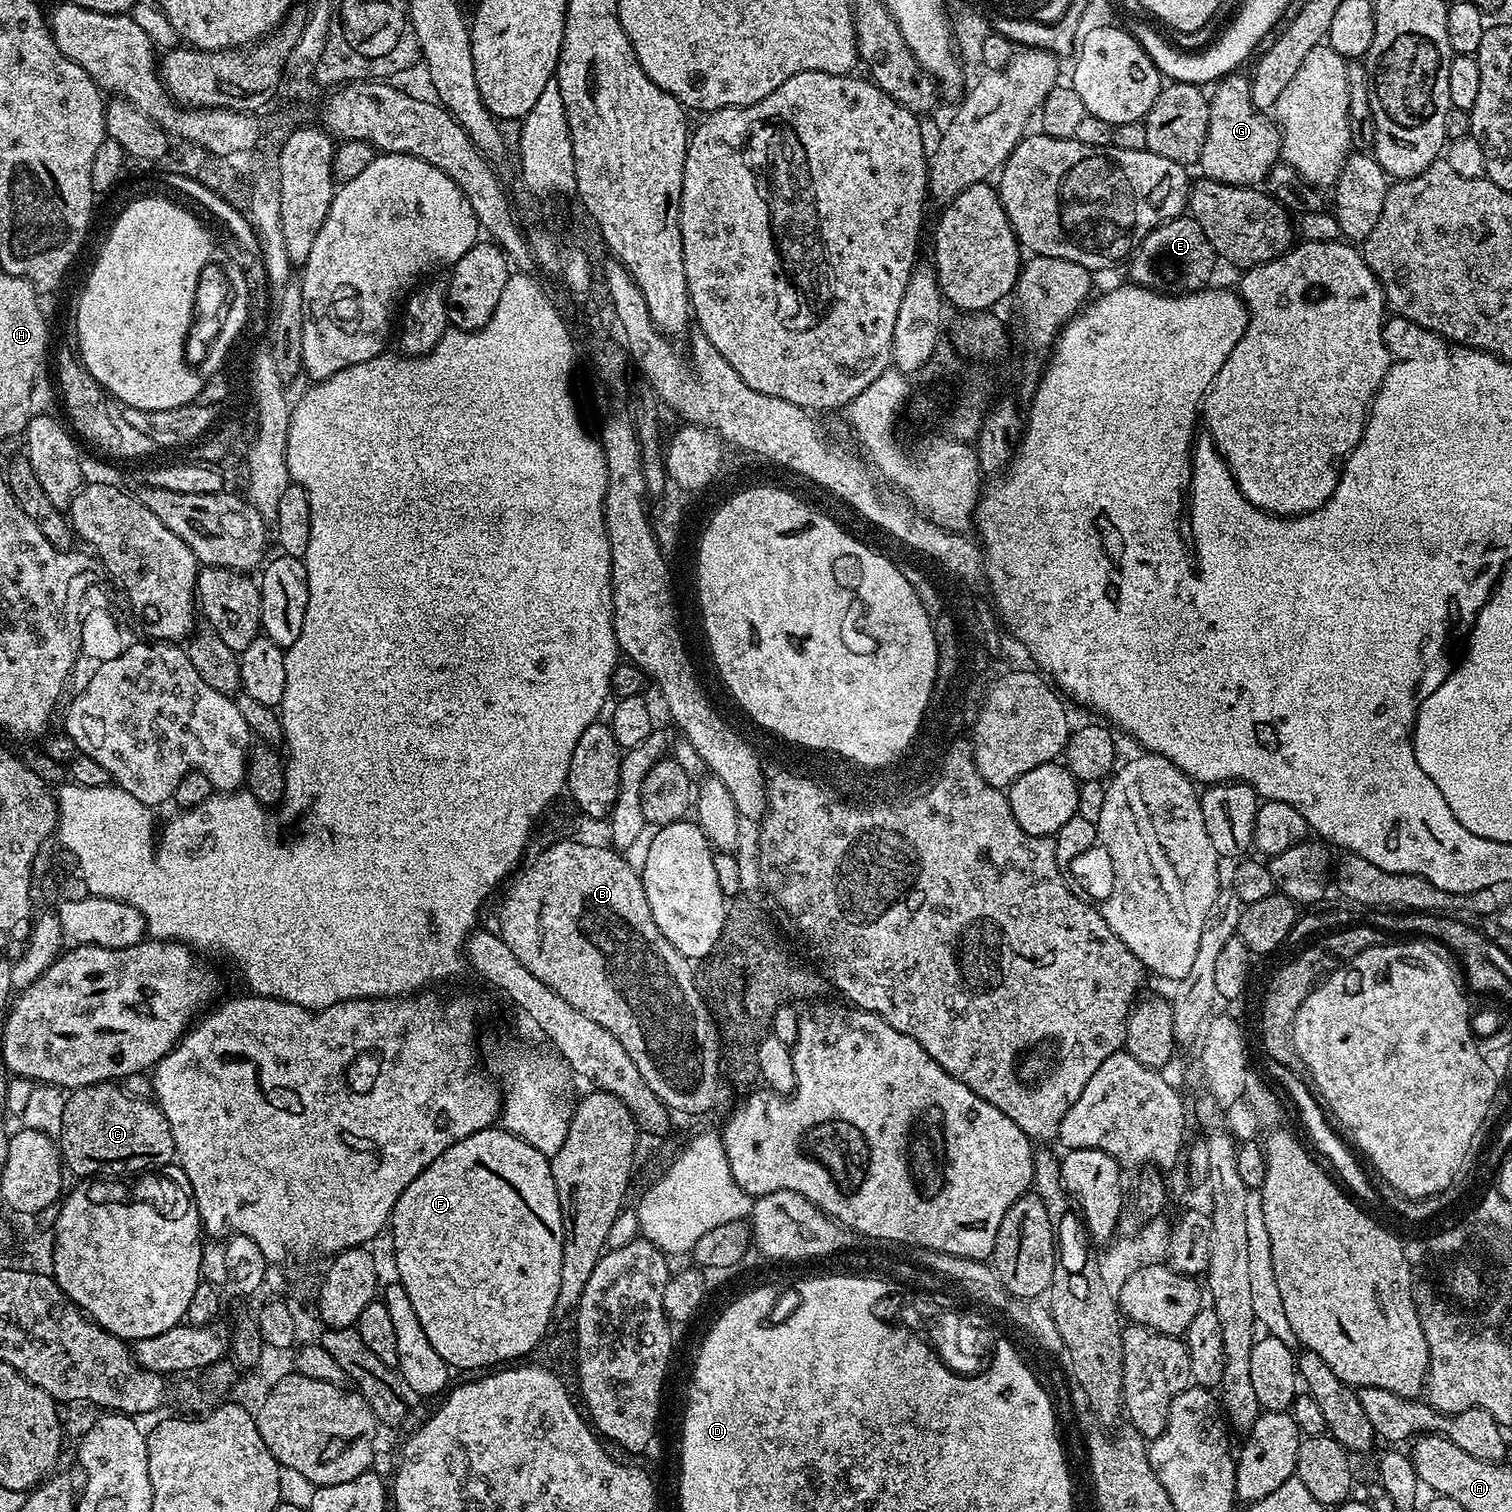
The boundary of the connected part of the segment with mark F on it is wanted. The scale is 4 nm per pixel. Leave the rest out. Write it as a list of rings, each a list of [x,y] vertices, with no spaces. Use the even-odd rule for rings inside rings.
[[[493,1126],[491,1128],[483,1128],[474,1134],[470,1134],[466,1138],[462,1138],[462,1142],[454,1142],[454,1146],[450,1146],[442,1154],[438,1154],[438,1158],[434,1158],[434,1162],[430,1162],[430,1166],[426,1166],[426,1170],[422,1170],[422,1174],[418,1174],[418,1178],[414,1178],[414,1182],[410,1182],[410,1186],[406,1186],[402,1190],[402,1194],[398,1198],[398,1202],[392,1207],[392,1219],[390,1221],[390,1233],[392,1232],[392,1252],[396,1255],[396,1276],[395,1279],[406,1290],[406,1295],[410,1298],[410,1302],[414,1305],[414,1310],[418,1314],[418,1322],[422,1322],[422,1330],[426,1330],[426,1338],[430,1338],[430,1346],[434,1346],[434,1350],[438,1350],[438,1354],[453,1369],[456,1368],[484,1368],[480,1370],[488,1370],[493,1366],[503,1365],[505,1362],[516,1362],[519,1356],[527,1357],[536,1349],[538,1342],[549,1335],[550,1328],[548,1323],[554,1320],[556,1311],[556,1299],[558,1298],[558,1290],[560,1289],[560,1279],[562,1278],[562,1254],[564,1253],[564,1227],[562,1226],[562,1210],[558,1202],[558,1190],[554,1186],[554,1174],[552,1173],[552,1162],[549,1157],[542,1154],[542,1150],[534,1150],[534,1146],[530,1146],[530,1142],[526,1142],[522,1138],[518,1138],[513,1132],[508,1132],[503,1126]]]

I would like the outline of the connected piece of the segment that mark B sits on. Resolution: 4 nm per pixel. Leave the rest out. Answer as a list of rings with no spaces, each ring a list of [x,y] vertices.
[[[580,838],[570,840],[560,840],[557,844],[551,844],[541,856],[535,857],[531,861],[532,865],[521,874],[516,880],[516,885],[508,892],[508,897],[504,900],[504,905],[500,908],[500,916],[504,919],[504,929],[502,935],[506,946],[514,950],[514,958],[538,978],[538,982],[546,982],[558,998],[566,998],[574,1010],[582,1010],[586,1018],[594,1018],[598,1026],[606,1026],[618,1042],[622,1042],[626,1054],[630,1054],[634,1066],[638,1066],[638,1074],[646,1078],[646,1086],[658,1094],[658,1098],[664,1107],[676,1112],[712,1112],[715,1108],[727,1109],[733,1103],[732,1088],[728,1085],[728,1080],[722,1071],[718,1070],[718,1058],[722,1042],[716,1037],[713,1026],[709,1023],[708,1015],[701,1008],[700,1000],[696,999],[696,992],[693,992],[694,964],[688,957],[678,951],[670,941],[664,937],[662,930],[658,930],[658,922],[654,922],[650,902],[646,902],[646,890],[639,871],[632,869],[632,864],[627,860],[627,855],[621,854],[615,847],[607,846],[603,848],[600,844],[583,844]]]

